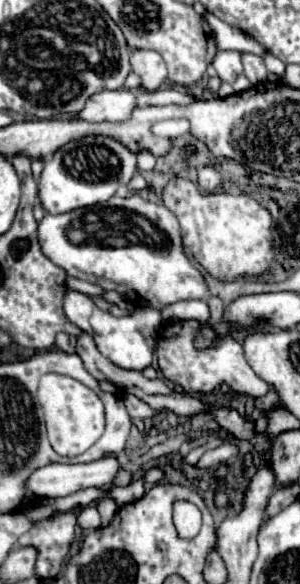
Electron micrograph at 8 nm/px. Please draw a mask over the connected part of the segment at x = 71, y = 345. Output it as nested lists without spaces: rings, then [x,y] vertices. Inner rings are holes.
[[[61,332],[61,334],[57,334],[57,342],[55,342],[55,346],[57,346],[59,350],[63,350],[63,352],[73,354],[73,352],[75,352],[75,338],[73,338],[71,334]]]

